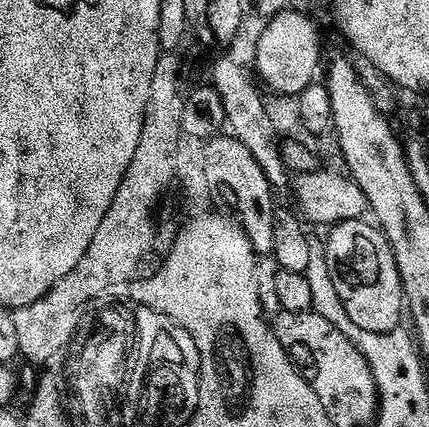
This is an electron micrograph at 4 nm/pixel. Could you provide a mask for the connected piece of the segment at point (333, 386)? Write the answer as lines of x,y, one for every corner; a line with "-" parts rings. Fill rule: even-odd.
317,311
282,313
272,325
279,345
322,397
379,397
366,356

